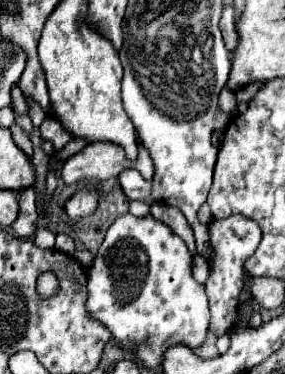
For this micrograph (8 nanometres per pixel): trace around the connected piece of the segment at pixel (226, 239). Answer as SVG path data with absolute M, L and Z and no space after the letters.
M228 216L222 220L212 220L208 226L210 232L210 276L206 280L206 294L210 300L210 326L208 332L214 336L222 336L234 328L238 322L238 298L244 284L244 262L254 254L261 238L262 231L258 224L244 216Z

